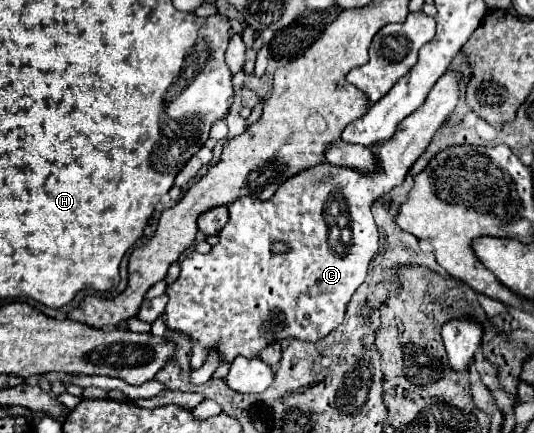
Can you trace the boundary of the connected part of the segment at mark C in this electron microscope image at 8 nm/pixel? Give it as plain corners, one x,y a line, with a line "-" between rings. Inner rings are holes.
444,73
430,89
426,101
398,123
394,139
372,147
378,159
378,171
374,171
374,175
362,175
358,171
350,171
350,167
334,167
332,163
322,161
286,179
286,183
282,183
274,193
274,199
236,199
230,203
230,221
218,233
218,245
214,245
206,255
196,251
188,253
182,259
178,279
166,289
170,301
164,311
164,323
168,329
190,337
192,369
200,369
204,365
212,347
218,347
220,363
232,363
238,355
250,359
258,357
264,347
276,341
318,341
342,323
352,293
366,279
368,263
378,253
378,229
374,225
370,205
406,179
412,163
422,155
436,129
454,111
458,103
458,79
458,73
-
274,243
284,243
288,251
274,253

